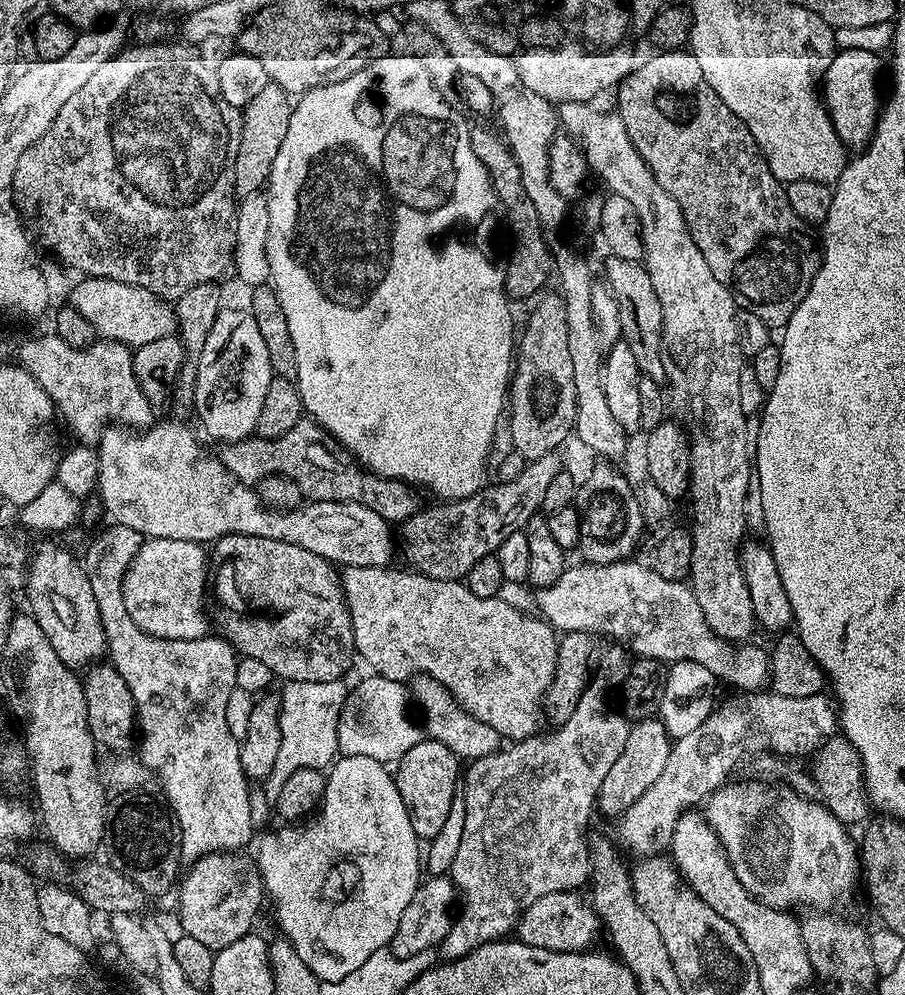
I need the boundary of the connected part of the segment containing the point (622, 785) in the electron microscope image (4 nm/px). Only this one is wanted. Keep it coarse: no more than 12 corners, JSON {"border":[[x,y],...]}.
{"border":[[663,720],[635,721],[603,773],[596,808],[624,811],[662,775]]}

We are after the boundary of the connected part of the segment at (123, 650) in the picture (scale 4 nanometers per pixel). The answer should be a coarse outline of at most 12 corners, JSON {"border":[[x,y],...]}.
{"border":[[109,523],[82,556],[110,663],[136,703],[185,861],[254,835],[226,724],[238,653],[163,640],[126,614],[142,537]]}

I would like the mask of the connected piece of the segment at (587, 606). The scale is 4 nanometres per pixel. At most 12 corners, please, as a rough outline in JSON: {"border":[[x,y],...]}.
{"border":[[634,561],[567,567],[535,593],[563,633],[693,660],[744,694],[767,647],[716,636],[687,583]]}

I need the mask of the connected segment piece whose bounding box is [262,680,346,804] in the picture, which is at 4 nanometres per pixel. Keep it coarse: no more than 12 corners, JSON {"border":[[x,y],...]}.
{"border":[[285,681],[281,749],[262,782],[274,804],[300,769],[339,755],[343,685]]}

